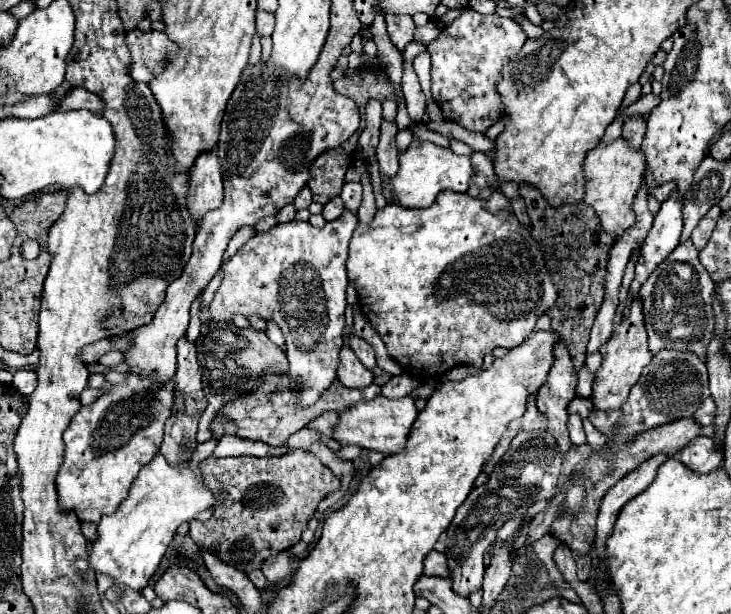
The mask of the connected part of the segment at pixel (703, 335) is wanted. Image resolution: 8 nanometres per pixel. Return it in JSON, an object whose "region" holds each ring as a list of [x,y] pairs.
{"region":[[[691,239],[683,241],[665,261],[657,265],[657,269],[647,277],[641,285],[641,299],[643,299],[643,313],[647,323],[649,335],[649,351],[661,351],[663,347],[675,347],[695,351],[701,359],[705,359],[707,343],[713,335],[713,317],[709,315],[711,309],[711,291],[715,283],[707,269],[699,263],[699,251],[691,243]]]}

